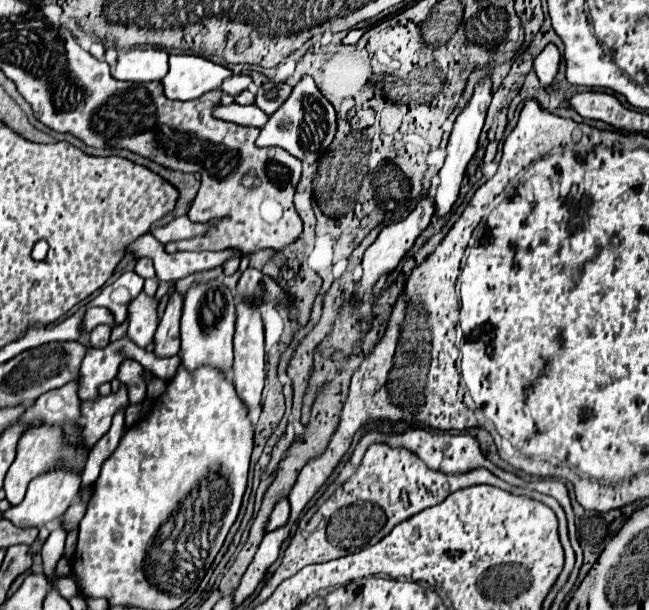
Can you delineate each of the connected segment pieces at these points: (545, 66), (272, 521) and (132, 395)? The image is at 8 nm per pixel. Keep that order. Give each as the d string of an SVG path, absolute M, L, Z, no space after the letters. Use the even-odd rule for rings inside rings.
M548 44L536 58L534 58L534 72L542 86L548 86L558 72L560 66L560 52L554 44Z
M280 498L268 518L268 524L266 524L266 532L272 532L276 528L282 528L284 524L288 524L288 516L290 516L290 502L288 498Z
M126 360L122 366L120 366L120 372L118 372L118 380L128 388L128 398L130 398L130 404L138 404L146 398L146 380L142 376L142 366L134 360Z

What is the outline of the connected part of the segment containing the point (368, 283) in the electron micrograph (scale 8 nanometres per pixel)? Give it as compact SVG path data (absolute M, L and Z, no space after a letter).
M424 192L424 194L420 196L416 208L408 214L408 218L404 218L404 220L400 220L400 222L392 222L392 224L388 224L388 226L384 226L384 228L380 230L378 238L376 238L376 240L370 244L370 248L364 252L364 260L362 260L364 274L362 274L360 282L356 284L358 296L362 296L362 294L366 294L370 288L374 288L380 276L390 274L390 272L398 266L398 262L400 262L400 260L406 256L406 252L414 246L414 240L418 238L418 234L430 224L432 216L434 216L434 210L436 210L436 206L434 206L434 200L432 200L430 192Z

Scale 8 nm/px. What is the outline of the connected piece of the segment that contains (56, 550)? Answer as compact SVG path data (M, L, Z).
M58 526L58 528L48 536L48 540L46 540L44 546L42 546L42 574L44 574L50 582L58 580L56 564L58 564L58 560L64 556L64 544L66 544L66 532Z

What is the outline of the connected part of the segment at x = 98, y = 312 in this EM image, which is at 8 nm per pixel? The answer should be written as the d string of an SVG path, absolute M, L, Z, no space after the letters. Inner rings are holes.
M88 308L82 316L82 332L90 334L98 324L108 324L108 326L114 326L114 318L106 312L106 308Z

